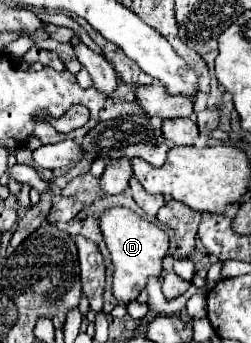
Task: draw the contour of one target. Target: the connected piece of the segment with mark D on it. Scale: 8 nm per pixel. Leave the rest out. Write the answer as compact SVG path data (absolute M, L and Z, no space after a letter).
M108 208L100 216L100 230L104 234L104 242L114 266L112 294L122 304L128 304L136 300L138 294L146 288L148 276L162 274L162 258L168 250L168 234L160 226L142 220L128 208Z

